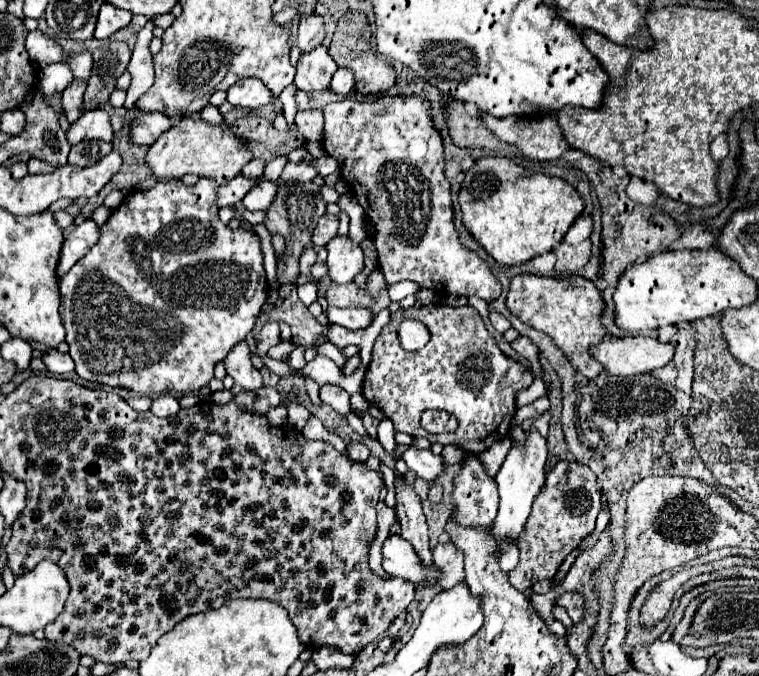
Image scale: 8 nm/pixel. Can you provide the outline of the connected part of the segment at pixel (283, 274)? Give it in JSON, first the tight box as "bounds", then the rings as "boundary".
{"bounds":[265,182,327,282],"boundary":[[[289,182],[289,184],[277,184],[277,196],[273,204],[267,208],[265,226],[269,232],[277,232],[287,240],[287,252],[285,258],[279,262],[277,276],[279,282],[289,282],[299,276],[299,256],[307,244],[311,244],[311,232],[315,230],[315,224],[319,216],[325,214],[327,202],[321,196],[321,190],[315,182]]]}

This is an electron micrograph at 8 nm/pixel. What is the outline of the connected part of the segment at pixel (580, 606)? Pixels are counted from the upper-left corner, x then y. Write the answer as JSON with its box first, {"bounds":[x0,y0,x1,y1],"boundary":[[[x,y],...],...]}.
{"bounds":[557,592,585,624],"boundary":[[[565,592],[557,598],[557,604],[563,606],[569,614],[569,618],[573,620],[573,624],[579,624],[583,620],[583,612],[585,612],[585,600],[579,592]]]}

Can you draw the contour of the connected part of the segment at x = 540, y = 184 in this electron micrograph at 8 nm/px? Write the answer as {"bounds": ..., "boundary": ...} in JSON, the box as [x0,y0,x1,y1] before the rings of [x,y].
{"bounds":[459,156,583,266],"boundary":[[[495,156],[477,160],[475,166],[465,172],[459,204],[463,222],[473,238],[501,266],[523,264],[555,250],[583,212],[583,198],[563,178],[529,172],[509,158]]]}

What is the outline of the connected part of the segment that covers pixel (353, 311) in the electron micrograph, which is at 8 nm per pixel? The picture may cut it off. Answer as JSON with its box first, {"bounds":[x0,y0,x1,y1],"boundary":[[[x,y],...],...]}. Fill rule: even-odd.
{"bounds":[327,306,373,330],"boundary":[[[329,306],[327,310],[329,321],[350,330],[364,329],[371,324],[373,312],[369,308],[337,308]]]}

